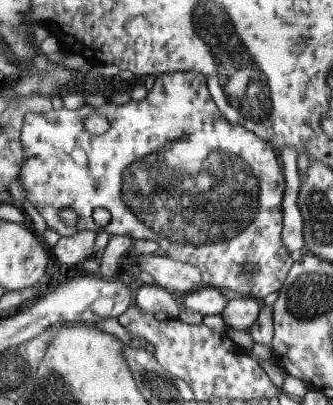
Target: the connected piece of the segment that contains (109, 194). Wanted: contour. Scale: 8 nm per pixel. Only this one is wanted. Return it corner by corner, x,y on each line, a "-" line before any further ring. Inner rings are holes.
187,71
156,75
153,88
148,91
148,95
144,99
139,101
131,99
125,104
117,104
108,100
98,108
85,105
81,109
69,110
62,106
60,109
52,108
50,111
28,112
22,126
22,143
26,159
23,161
20,178
27,193
26,199
43,216
47,228
58,231
62,237
73,236
79,231
93,230
97,234
98,231
104,230
110,235
125,235
134,239
155,240
167,257
197,266
201,270
201,276
203,276
203,286
215,287
216,289
229,288
233,292
251,296
253,299
264,299
265,296
277,292
286,282
291,264
294,264
294,257
281,239
283,228
281,198
283,198
285,192
285,177
281,172
281,166
279,166
280,158
277,158
271,144
267,144
258,133
251,132
250,129
243,128
242,125
235,126
226,119
226,115
218,108
215,99
211,96
209,81
203,73
-
95,113
101,113
112,123
111,128
101,136
93,136
91,132
86,130
87,116
-
61,208
73,208
79,214
79,221
75,226
67,226
61,220
59,217
-
95,208
105,208
107,212
110,212
111,219
107,225
102,227
93,221
93,210
-
247,262
255,264
253,268
257,268
257,272
253,275
241,273
243,272
243,264

